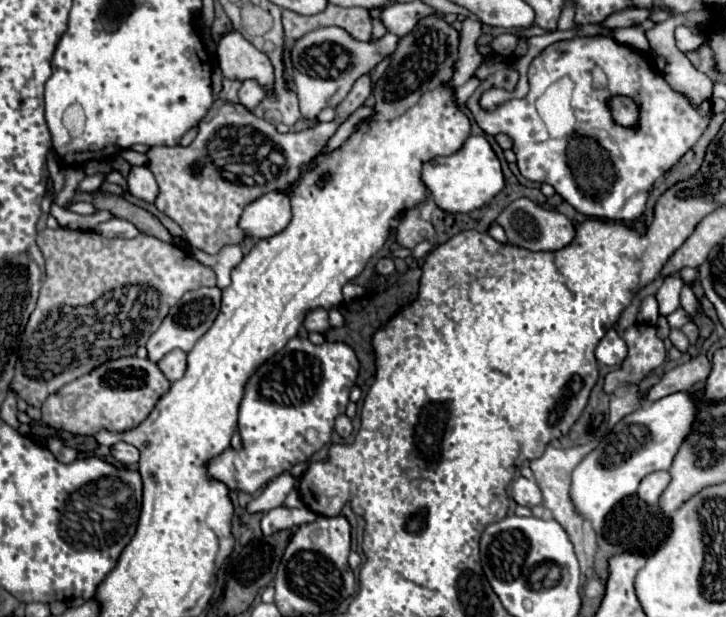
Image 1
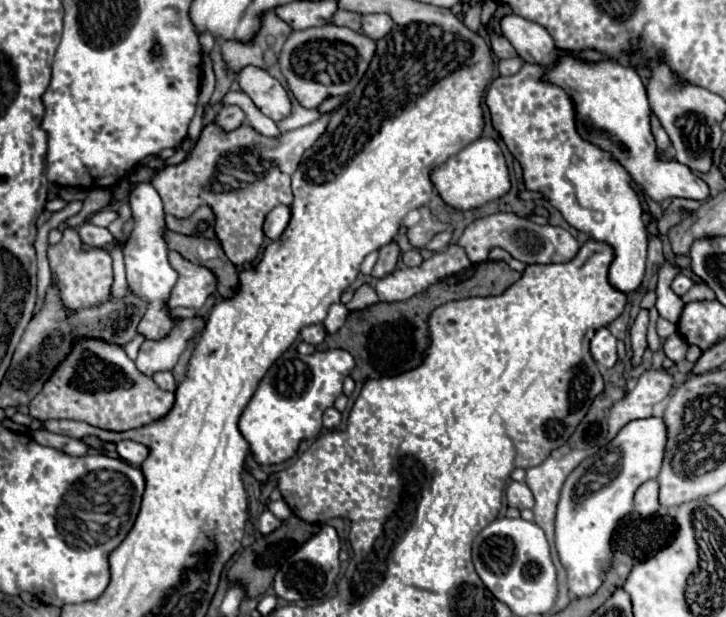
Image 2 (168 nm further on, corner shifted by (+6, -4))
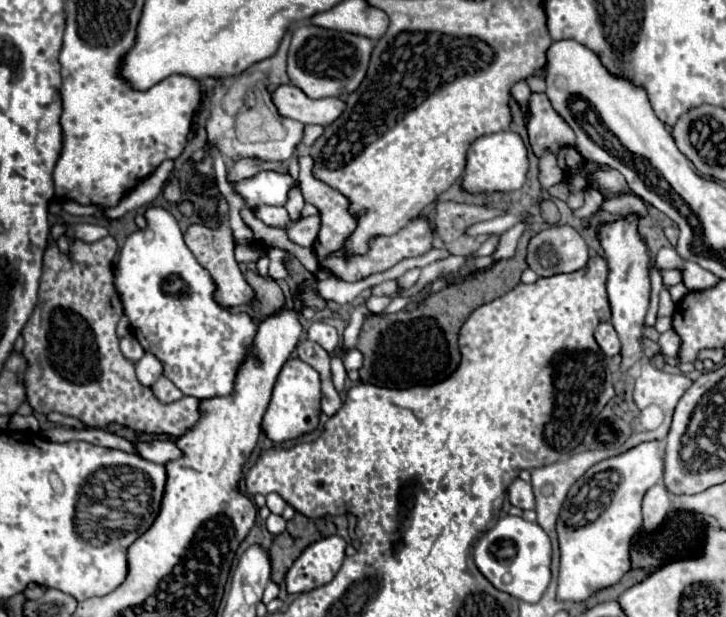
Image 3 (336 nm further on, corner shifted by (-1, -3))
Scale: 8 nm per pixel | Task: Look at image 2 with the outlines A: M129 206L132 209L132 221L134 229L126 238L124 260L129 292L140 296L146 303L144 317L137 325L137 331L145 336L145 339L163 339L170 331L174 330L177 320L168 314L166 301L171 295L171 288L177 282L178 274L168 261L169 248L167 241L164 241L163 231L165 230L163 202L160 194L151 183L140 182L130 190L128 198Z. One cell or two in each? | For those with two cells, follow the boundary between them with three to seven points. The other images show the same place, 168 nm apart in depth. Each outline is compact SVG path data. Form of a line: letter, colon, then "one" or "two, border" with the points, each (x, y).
A: one

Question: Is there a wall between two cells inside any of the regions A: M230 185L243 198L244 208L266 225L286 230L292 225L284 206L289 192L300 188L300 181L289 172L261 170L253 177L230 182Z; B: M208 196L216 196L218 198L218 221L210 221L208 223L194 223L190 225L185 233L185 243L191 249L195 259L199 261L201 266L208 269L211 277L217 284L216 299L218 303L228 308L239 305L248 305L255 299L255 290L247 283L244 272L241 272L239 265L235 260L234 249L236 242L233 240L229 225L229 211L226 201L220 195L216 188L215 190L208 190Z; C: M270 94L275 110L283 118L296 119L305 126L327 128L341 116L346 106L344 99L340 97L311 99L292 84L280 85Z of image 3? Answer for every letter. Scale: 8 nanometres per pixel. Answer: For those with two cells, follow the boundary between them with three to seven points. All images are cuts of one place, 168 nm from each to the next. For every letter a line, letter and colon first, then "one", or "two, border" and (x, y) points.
A: two, border (283, 207), (264, 204), (259, 205), (252, 212)
B: one
C: one

